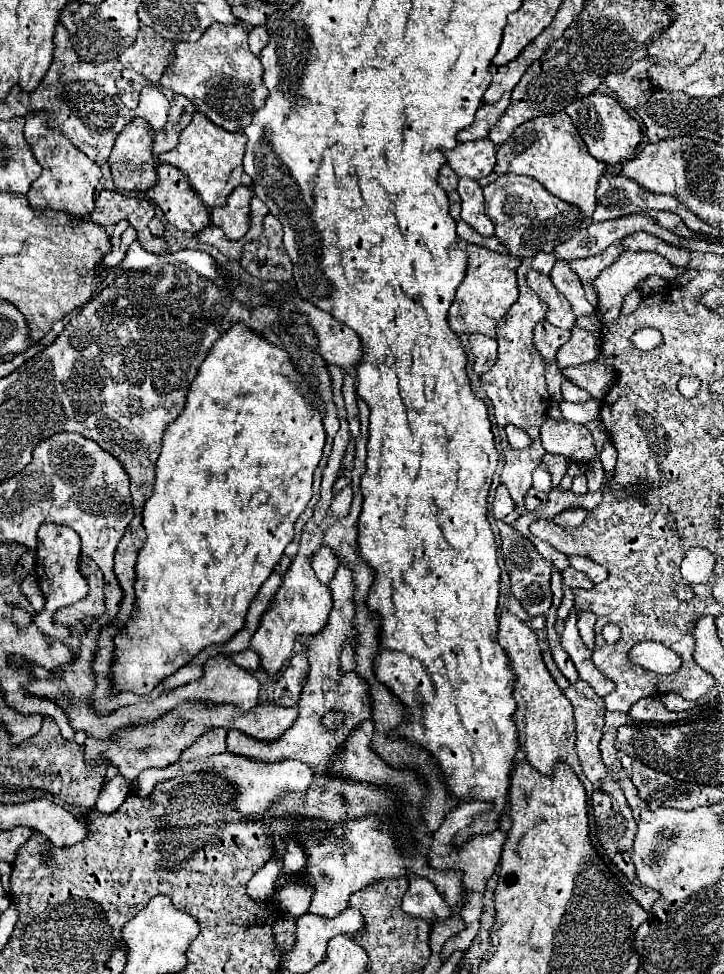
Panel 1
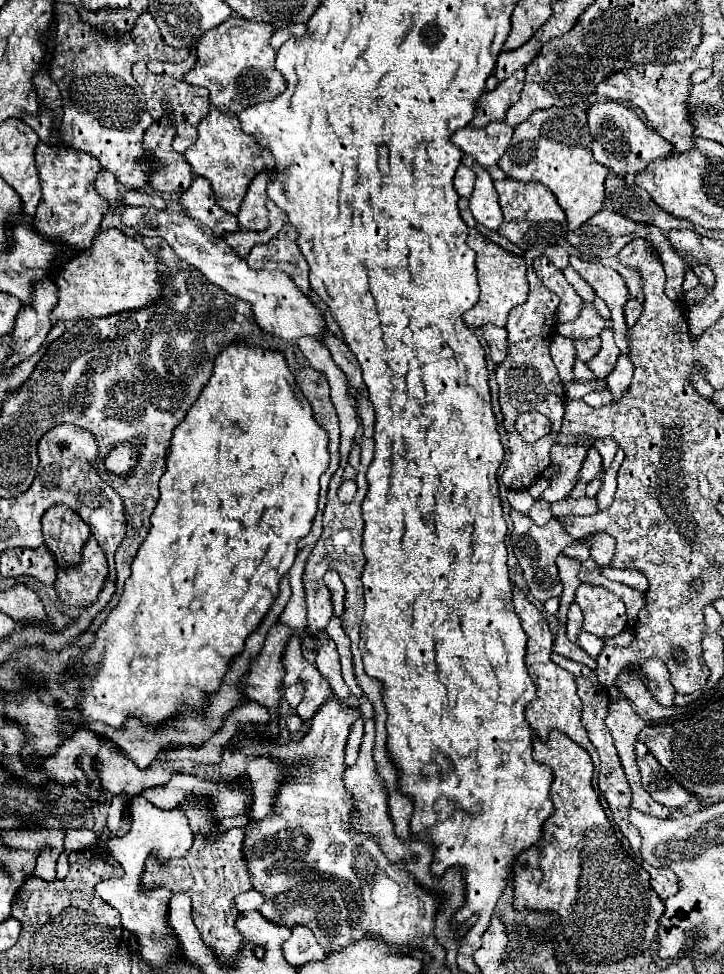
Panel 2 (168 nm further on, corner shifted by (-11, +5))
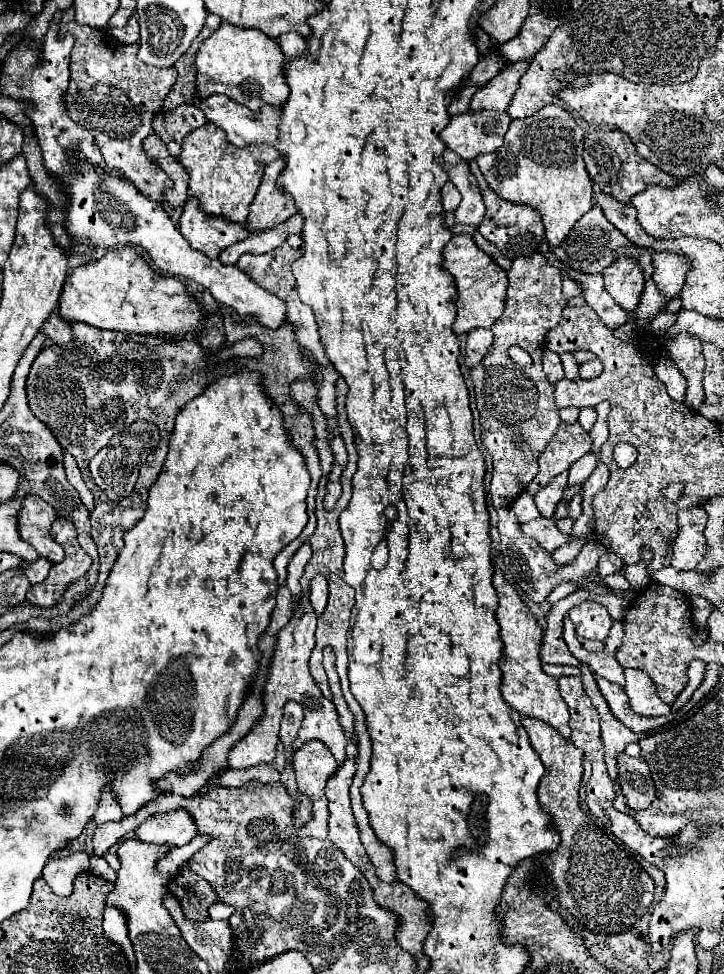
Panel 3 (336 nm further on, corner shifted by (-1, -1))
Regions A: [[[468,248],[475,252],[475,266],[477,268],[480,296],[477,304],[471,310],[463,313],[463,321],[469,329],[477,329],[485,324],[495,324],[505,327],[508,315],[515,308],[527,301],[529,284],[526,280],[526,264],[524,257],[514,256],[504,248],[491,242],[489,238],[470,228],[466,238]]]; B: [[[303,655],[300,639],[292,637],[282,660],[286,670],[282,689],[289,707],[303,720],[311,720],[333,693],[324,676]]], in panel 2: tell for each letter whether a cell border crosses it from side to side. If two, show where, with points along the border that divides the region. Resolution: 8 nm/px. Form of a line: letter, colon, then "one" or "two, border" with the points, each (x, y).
A: one
B: two, border (284, 689), (298, 681), (302, 684), (304, 688), (302, 700), (295, 711)

